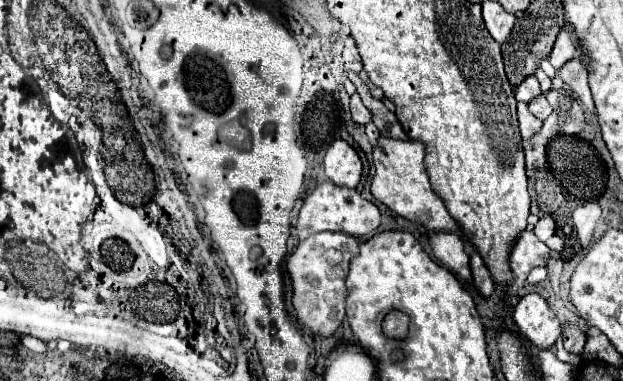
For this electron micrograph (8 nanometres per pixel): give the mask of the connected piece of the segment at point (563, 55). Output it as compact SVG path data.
M561 31L559 37L557 37L557 41L555 41L555 47L553 47L551 55L549 55L551 65L553 65L555 69L559 69L563 63L567 63L569 59L573 59L575 55L577 55L577 49L575 49L573 39L569 37L567 31Z

